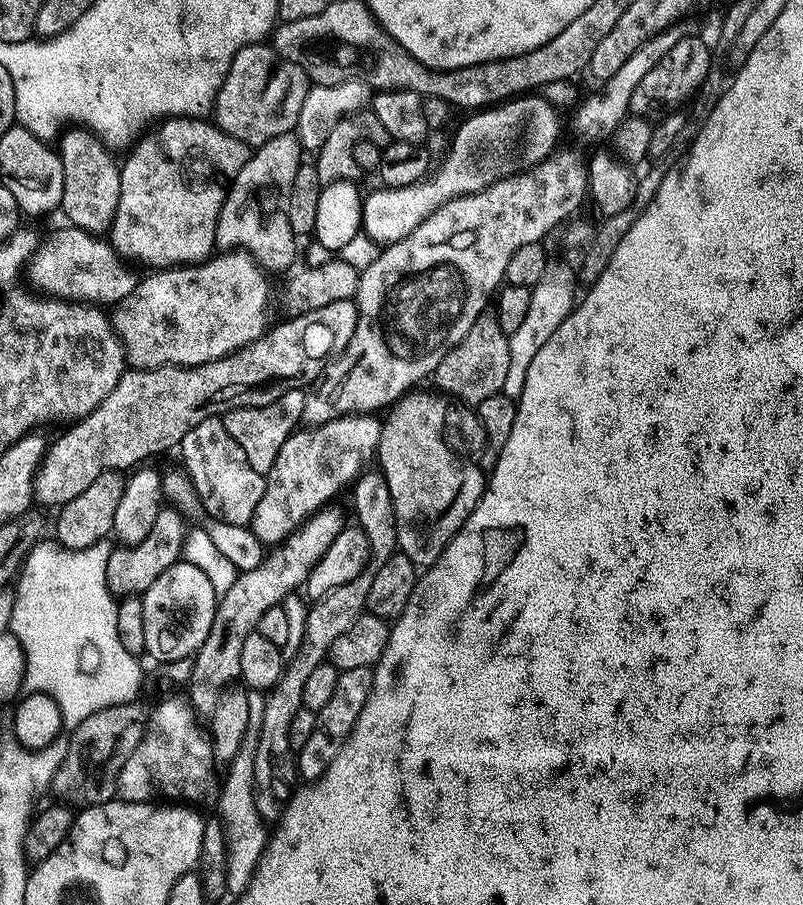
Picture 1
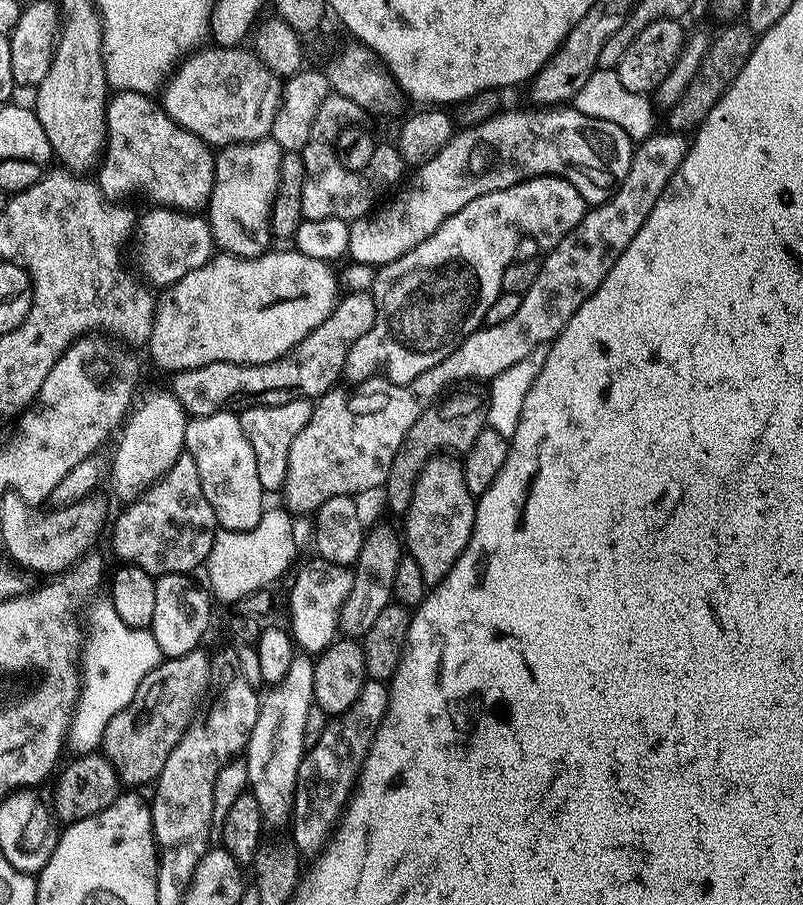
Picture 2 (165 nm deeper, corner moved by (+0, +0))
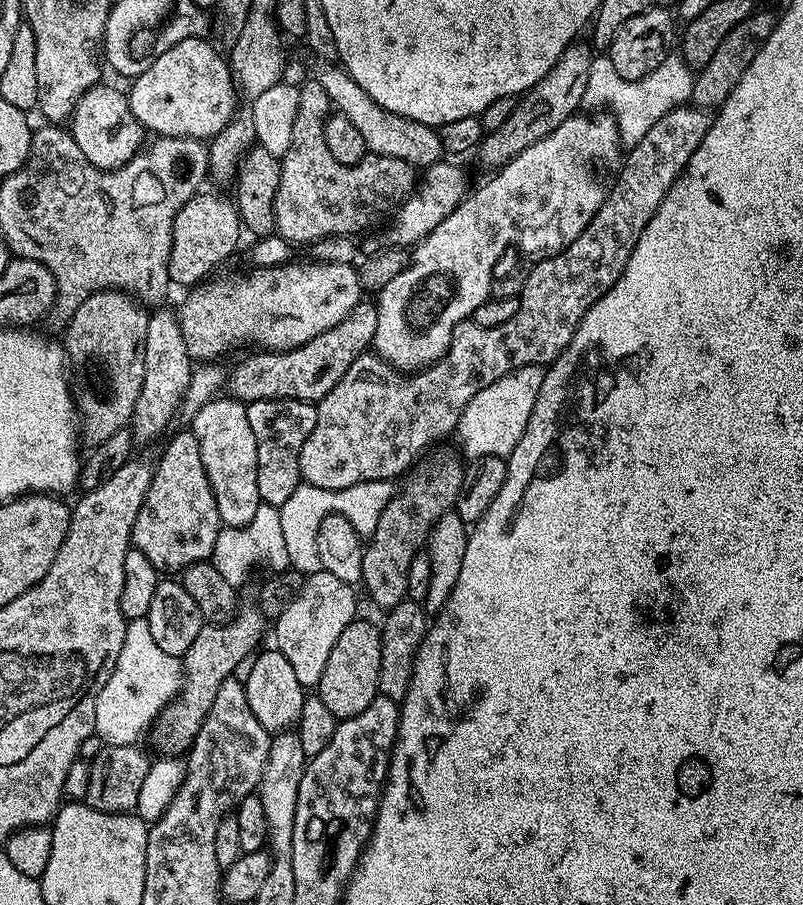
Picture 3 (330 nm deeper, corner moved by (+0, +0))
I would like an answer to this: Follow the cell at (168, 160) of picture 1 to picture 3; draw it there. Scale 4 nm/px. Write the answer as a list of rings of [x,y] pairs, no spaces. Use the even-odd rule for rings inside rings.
[[[107,82],[95,84],[93,88],[86,90],[86,94],[82,94],[70,117],[70,131],[74,142],[78,142],[78,150],[82,150],[82,154],[86,154],[86,158],[94,166],[106,169],[130,162],[130,158],[136,156],[146,140],[146,130],[138,122],[138,118],[134,118],[127,95],[111,88]]]

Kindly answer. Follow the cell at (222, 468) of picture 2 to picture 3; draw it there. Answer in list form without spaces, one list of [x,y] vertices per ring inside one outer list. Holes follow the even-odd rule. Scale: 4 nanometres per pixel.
[[[217,398],[206,402],[202,410],[190,421],[190,430],[198,438],[202,450],[202,466],[206,466],[206,478],[214,490],[214,502],[218,502],[220,522],[226,528],[241,528],[254,518],[262,503],[258,494],[258,446],[254,442],[254,430],[250,430],[250,418],[246,418],[246,407],[241,401],[231,398]]]

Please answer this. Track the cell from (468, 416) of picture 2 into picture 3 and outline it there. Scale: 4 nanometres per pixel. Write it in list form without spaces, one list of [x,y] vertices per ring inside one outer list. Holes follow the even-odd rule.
[[[444,452],[441,456],[429,455],[403,481],[405,484],[393,491],[390,502],[386,502],[378,518],[378,526],[374,526],[372,535],[367,537],[363,545],[362,588],[368,591],[369,598],[380,610],[393,608],[398,606],[398,602],[405,600],[410,562],[414,562],[414,554],[425,551],[428,536],[438,518],[455,509],[458,490],[462,490],[465,465],[461,457],[453,452]]]

